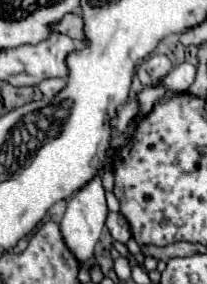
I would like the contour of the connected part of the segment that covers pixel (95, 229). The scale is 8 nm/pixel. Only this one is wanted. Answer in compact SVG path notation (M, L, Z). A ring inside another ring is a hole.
M105 168L100 169L97 177L93 177L81 191L77 191L77 195L69 201L61 221L63 239L77 261L87 261L93 255L93 247L105 227L107 205L102 186L105 171Z

